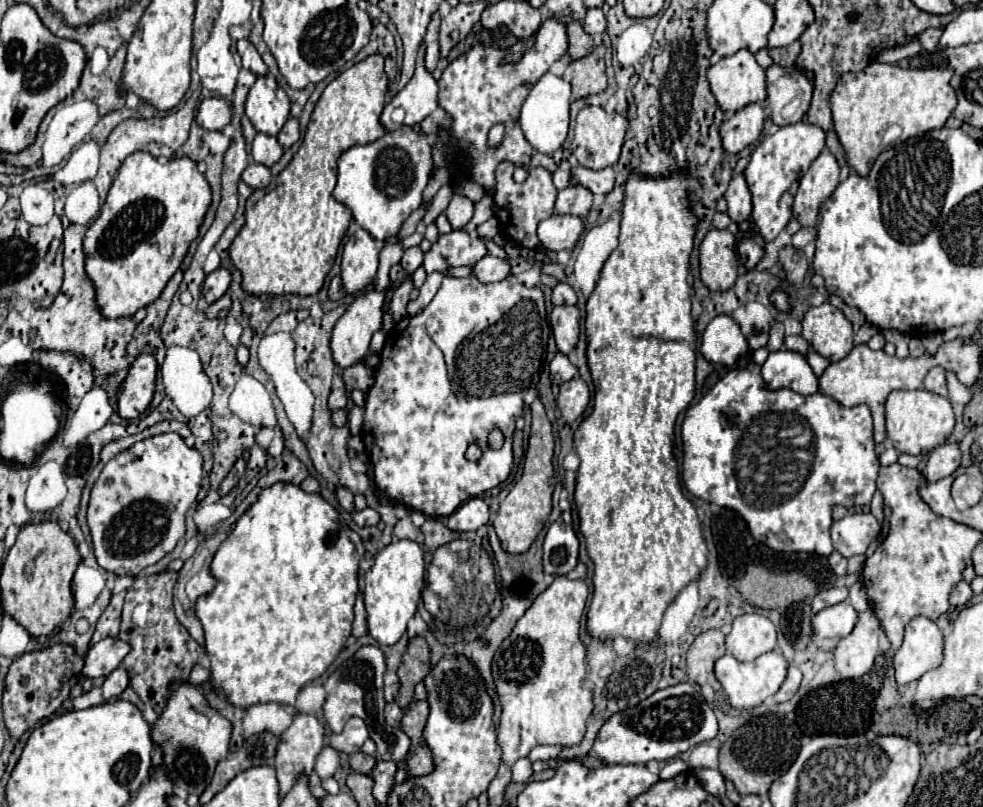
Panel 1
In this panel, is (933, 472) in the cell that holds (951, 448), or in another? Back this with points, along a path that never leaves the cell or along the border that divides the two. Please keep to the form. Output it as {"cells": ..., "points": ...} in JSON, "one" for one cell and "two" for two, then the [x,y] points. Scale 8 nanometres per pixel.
{"cells":"one","points":[[947,463]]}

